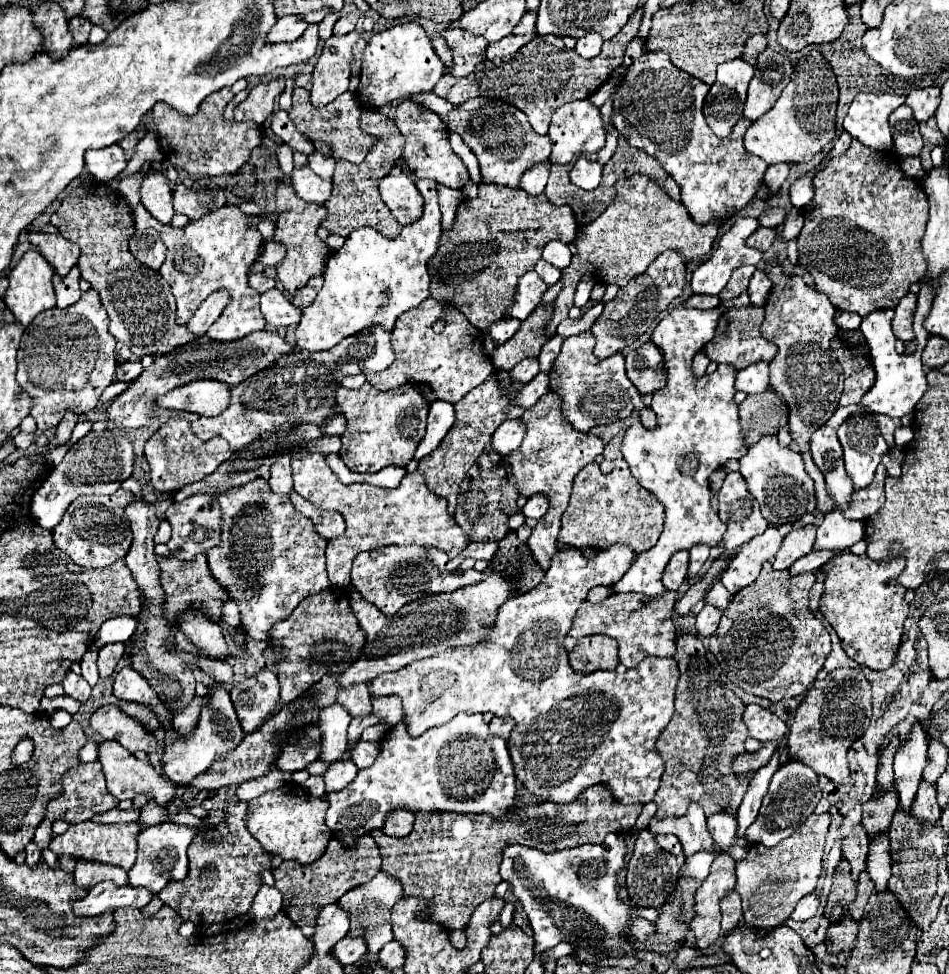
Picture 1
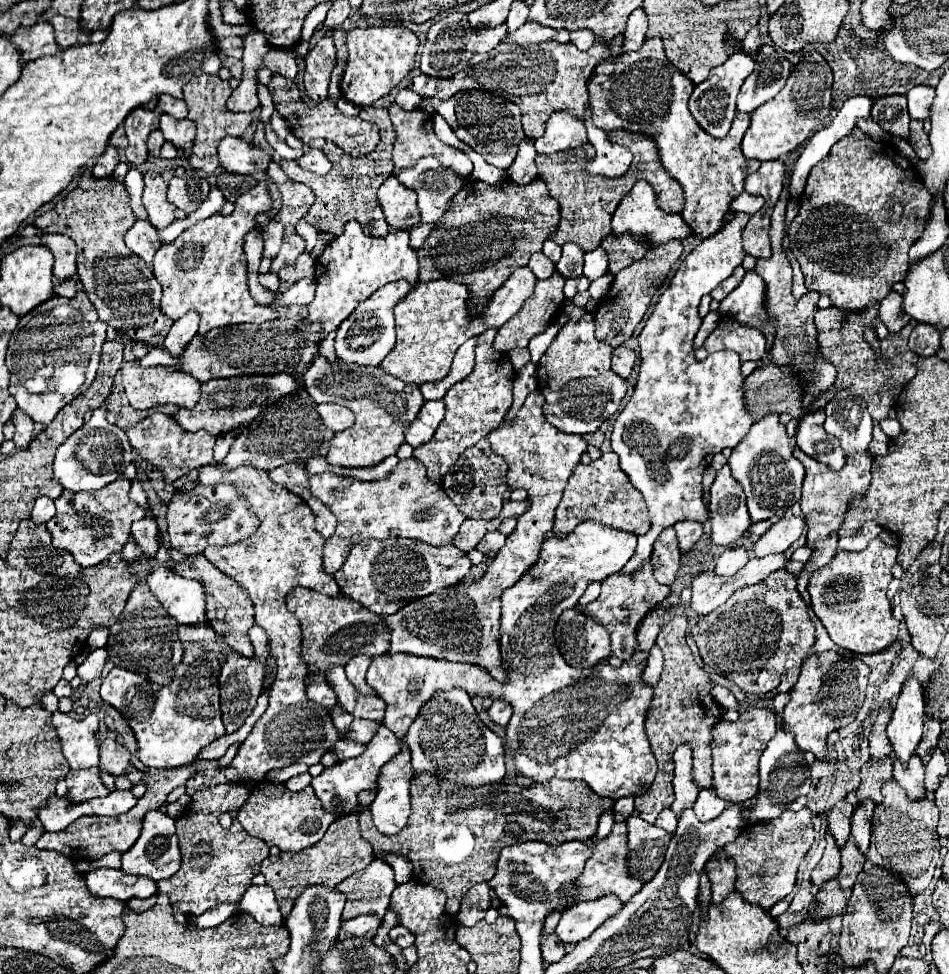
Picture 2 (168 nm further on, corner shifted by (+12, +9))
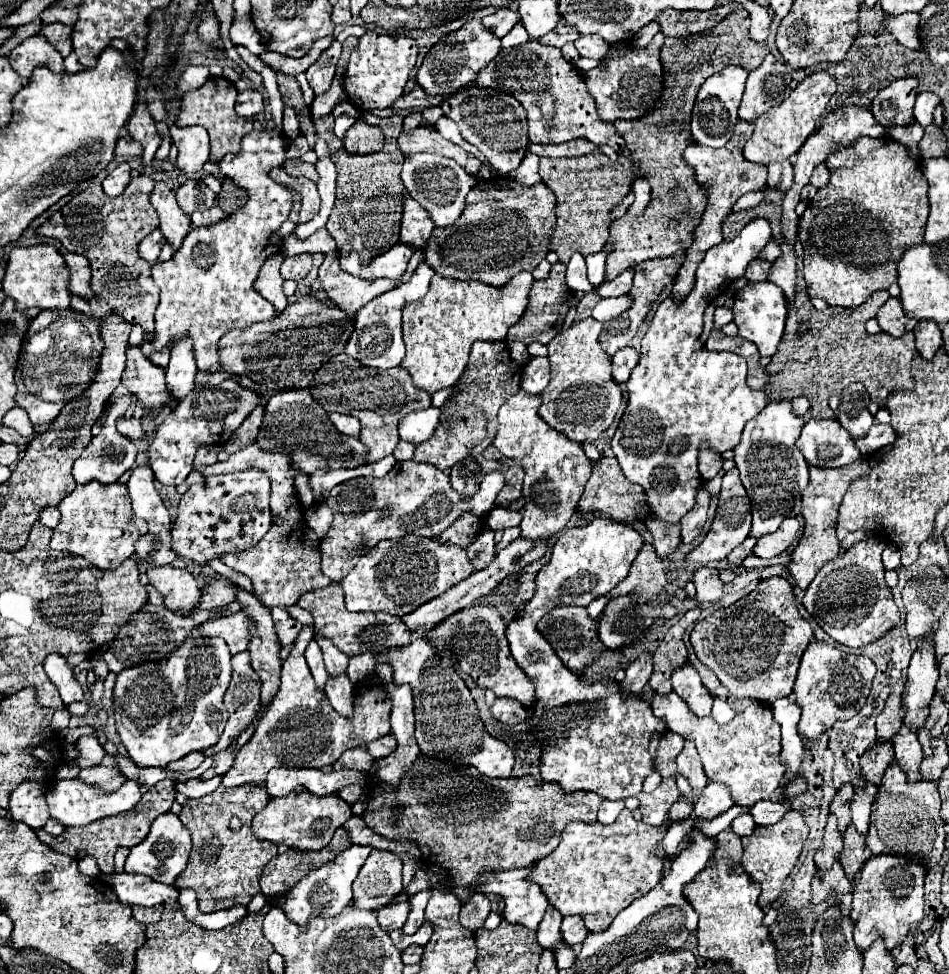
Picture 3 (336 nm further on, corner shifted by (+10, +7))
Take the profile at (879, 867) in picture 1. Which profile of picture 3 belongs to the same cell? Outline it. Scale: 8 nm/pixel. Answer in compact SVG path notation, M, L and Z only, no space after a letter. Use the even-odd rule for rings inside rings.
M862 784L860 788L856 788L856 794L850 802L852 808L852 826L860 832L860 834L868 834L868 826L870 826L870 808L872 802L876 798L878 788L870 786L870 784Z

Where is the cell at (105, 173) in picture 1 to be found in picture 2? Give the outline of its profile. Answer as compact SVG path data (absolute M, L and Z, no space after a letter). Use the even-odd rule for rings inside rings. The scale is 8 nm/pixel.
M108 144L106 150L104 150L104 154L98 158L98 164L92 168L92 174L94 174L96 178L108 178L108 176L112 176L114 168L116 168L118 164L120 164L118 150Z

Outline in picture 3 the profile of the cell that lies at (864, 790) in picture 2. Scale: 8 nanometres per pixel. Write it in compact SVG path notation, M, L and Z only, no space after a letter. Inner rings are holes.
M878 742L866 756L862 756L860 766L862 766L864 780L878 786L878 782L882 780L882 774L892 762L894 762L894 748L890 746L890 742L886 742L886 746Z

